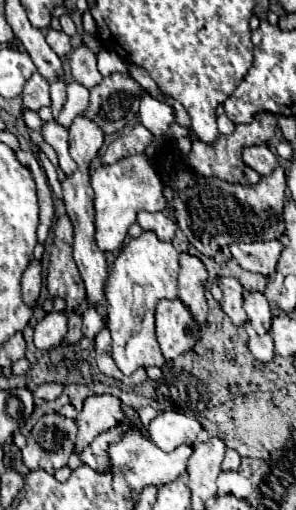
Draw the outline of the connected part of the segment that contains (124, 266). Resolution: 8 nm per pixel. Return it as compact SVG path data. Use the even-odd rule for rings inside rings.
M143 231L137 239L131 239L113 261L105 283L107 329L113 337L113 359L125 375L131 375L137 367L161 367L165 363L155 339L155 305L161 299L175 299L179 295L177 257L179 253L171 243L159 241L151 231Z

